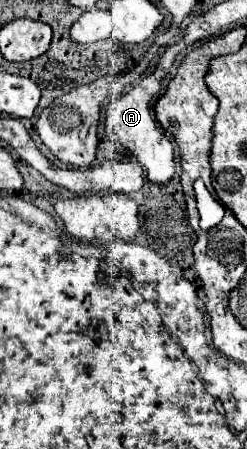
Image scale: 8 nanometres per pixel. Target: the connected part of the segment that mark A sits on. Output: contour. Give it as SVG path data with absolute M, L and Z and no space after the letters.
M200 39L182 40L180 44L174 44L166 47L164 54L156 67L155 74L151 74L149 78L145 78L141 84L137 84L131 92L127 92L125 96L113 100L108 104L106 109L106 124L117 134L117 139L139 162L141 166L147 168L147 178L153 184L167 184L173 174L175 174L175 160L173 160L173 144L169 142L169 138L165 136L165 130L161 128L161 124L155 118L153 106L159 100L161 92L163 92L163 78L167 76L171 66L173 65L177 55L180 53L184 45L194 43Z

